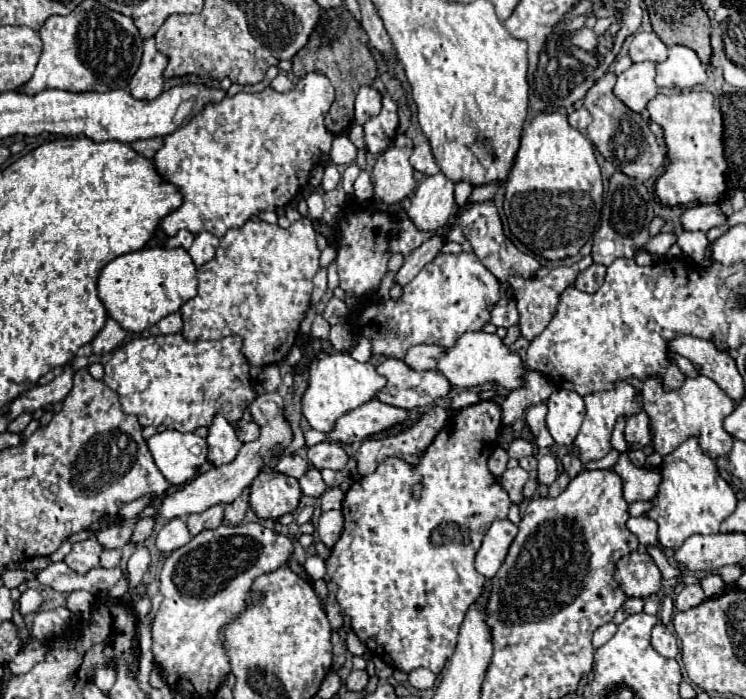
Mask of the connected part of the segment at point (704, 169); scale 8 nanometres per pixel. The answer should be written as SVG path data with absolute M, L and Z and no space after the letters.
M685 91L681 95L657 93L647 111L651 121L665 129L667 157L671 159L665 173L655 183L655 193L663 205L689 205L689 203L719 203L725 197L725 169L723 155L723 117L713 103L709 91Z

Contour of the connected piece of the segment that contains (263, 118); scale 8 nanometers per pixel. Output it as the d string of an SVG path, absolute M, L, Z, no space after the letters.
M307 73L289 93L277 93L267 87L261 93L237 93L223 97L221 103L209 103L185 127L167 135L153 163L165 181L181 189L183 205L161 221L163 231L171 237L181 229L193 235L209 231L221 239L229 229L243 227L253 215L287 205L299 187L309 181L311 169L331 151L333 135L325 127L325 115L333 99L335 91L329 79L321 73Z

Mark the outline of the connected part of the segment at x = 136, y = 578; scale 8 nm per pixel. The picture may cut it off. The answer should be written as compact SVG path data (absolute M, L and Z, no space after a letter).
M139 545L139 547L135 549L135 553L131 555L129 563L127 563L129 589L135 589L137 585L141 585L141 579L143 579L147 567L149 567L149 551L147 551L143 545Z

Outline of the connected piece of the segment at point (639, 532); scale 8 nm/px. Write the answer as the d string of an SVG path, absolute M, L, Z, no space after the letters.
M631 517L627 521L627 527L639 537L641 545L655 545L659 547L659 539L657 539L657 523L649 517Z

